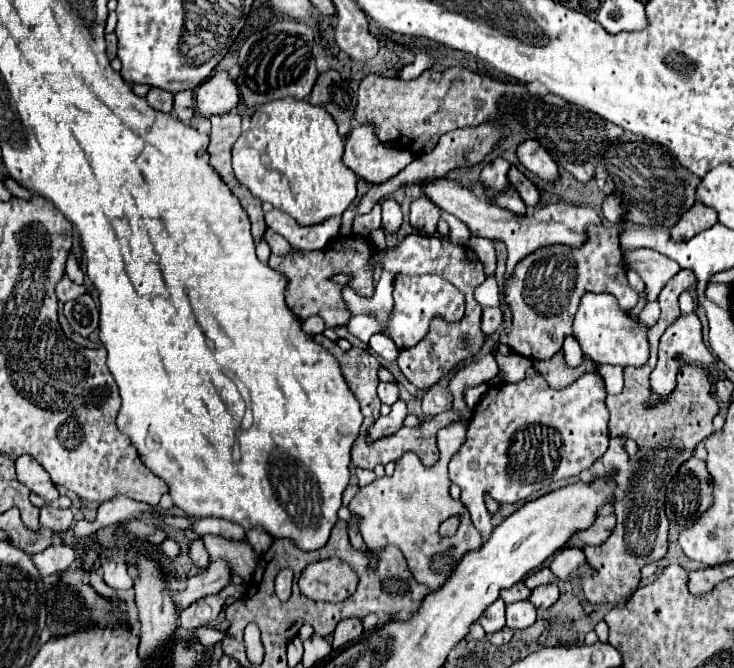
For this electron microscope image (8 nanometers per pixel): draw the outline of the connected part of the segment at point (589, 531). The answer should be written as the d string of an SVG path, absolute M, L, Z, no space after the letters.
M597 515L597 519L587 527L577 531L577 537L581 539L581 543L585 545L599 545L605 543L605 539L611 535L615 527L615 515Z

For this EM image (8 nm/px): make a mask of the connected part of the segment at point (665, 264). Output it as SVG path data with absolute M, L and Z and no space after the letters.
M635 249L623 253L623 259L627 263L627 269L635 269L641 275L645 283L645 303L655 301L663 287L663 281L669 281L679 271L677 263L649 249Z

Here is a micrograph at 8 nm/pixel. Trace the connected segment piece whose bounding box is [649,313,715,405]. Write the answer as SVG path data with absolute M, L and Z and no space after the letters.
M695 313L679 315L675 319L675 323L671 323L667 327L667 331L661 335L661 341L659 341L659 361L657 361L657 367L653 369L651 377L649 377L651 379L649 405L657 405L657 403L665 401L675 391L677 371L685 363L693 363L693 365L711 365L711 363L715 363L715 357L709 353L709 349L703 343L701 321L699 321L699 317Z

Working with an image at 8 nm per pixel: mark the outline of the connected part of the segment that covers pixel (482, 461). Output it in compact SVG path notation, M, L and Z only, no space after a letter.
M585 373L563 389L553 389L541 375L525 377L517 383L501 383L487 391L477 403L473 417L467 425L467 439L449 463L449 477L461 489L461 503L471 515L473 525L483 537L489 535L489 513L485 507L485 495L489 493L499 503L525 501L529 495L549 487L553 481L561 481L589 469L609 445L607 421L609 411L605 407L605 385L597 373Z

